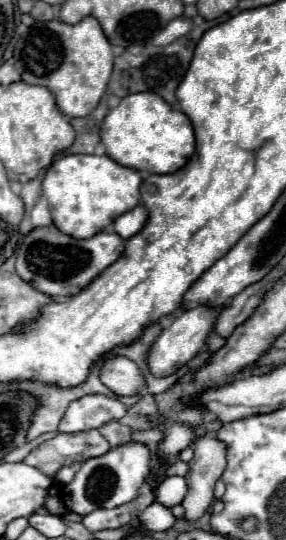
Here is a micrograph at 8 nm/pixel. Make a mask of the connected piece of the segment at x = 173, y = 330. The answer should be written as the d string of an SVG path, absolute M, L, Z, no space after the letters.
M196 306L190 310L184 310L168 328L162 330L162 334L154 340L154 344L150 346L148 354L146 354L146 362L148 368L154 376L170 376L174 374L180 366L184 366L190 358L194 358L198 354L198 350L204 346L214 322L212 322L212 314L216 314L218 310L206 308L206 306Z

